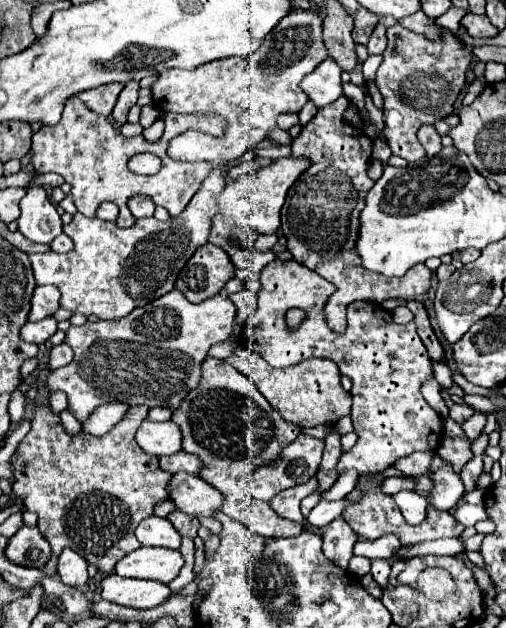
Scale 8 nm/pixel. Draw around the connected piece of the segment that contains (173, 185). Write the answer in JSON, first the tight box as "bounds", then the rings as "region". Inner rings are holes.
{"bounds":[30,96,228,228],"region":[[[72,96],[66,102],[60,124],[54,126],[54,128],[40,128],[32,136],[32,148],[30,148],[32,166],[38,174],[40,172],[56,172],[56,174],[64,176],[64,180],[72,186],[70,194],[74,198],[74,204],[76,204],[78,212],[82,212],[84,216],[92,218],[98,204],[104,202],[104,200],[110,200],[120,208],[118,226],[130,228],[132,226],[132,214],[130,214],[126,202],[132,194],[148,194],[158,206],[164,206],[170,212],[170,216],[178,216],[188,206],[192,196],[200,190],[204,178],[212,172],[212,164],[210,162],[176,162],[176,160],[170,160],[166,156],[168,140],[174,134],[184,132],[186,128],[198,128],[198,130],[204,130],[208,134],[222,136],[228,122],[214,112],[210,112],[210,114],[166,112],[164,122],[166,122],[166,130],[164,130],[164,134],[158,142],[148,142],[142,134],[134,136],[134,138],[124,138],[118,132],[118,128],[114,126],[110,116],[102,116],[102,114],[92,112],[90,108],[86,108],[86,104],[82,104],[82,100],[78,96]],[[136,152],[154,152],[156,156],[160,156],[162,158],[160,172],[154,174],[154,176],[138,176],[138,174],[132,174],[132,172],[124,172],[128,158],[134,156]]]}

